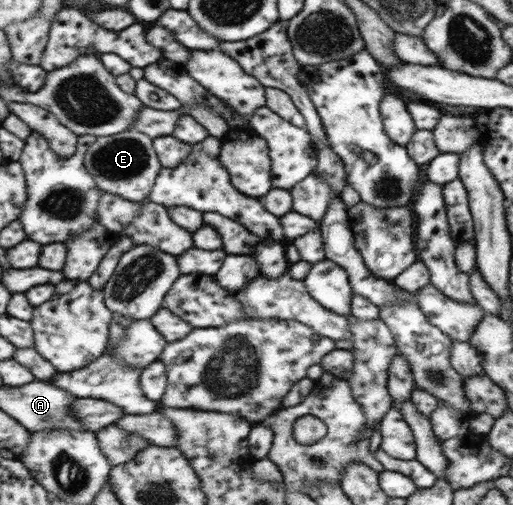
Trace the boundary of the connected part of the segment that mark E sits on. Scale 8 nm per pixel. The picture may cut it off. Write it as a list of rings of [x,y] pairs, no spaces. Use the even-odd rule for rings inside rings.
[[[132,129],[112,136],[97,137],[85,152],[83,163],[96,186],[104,193],[138,203],[144,202],[150,194],[162,167],[153,147],[153,138]]]

